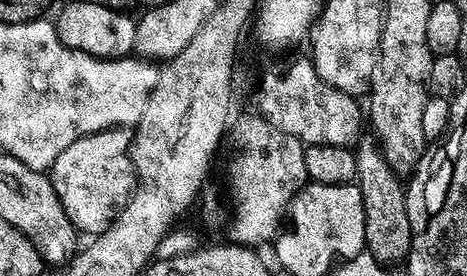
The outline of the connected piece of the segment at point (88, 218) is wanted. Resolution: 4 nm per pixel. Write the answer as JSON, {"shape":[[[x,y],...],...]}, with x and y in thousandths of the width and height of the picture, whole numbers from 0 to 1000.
{"shape":[[[274,464],[223,467],[210,482],[186,489],[178,504],[161,504],[143,547],[126,558],[111,612],[101,627],[107,663],[118,678],[118,707],[126,707],[126,736],[135,736],[135,764],[143,764],[143,793],[176,848],[206,851],[229,837],[238,808],[272,750],[285,717],[289,681],[289,587],[281,565],[281,482]]]}

